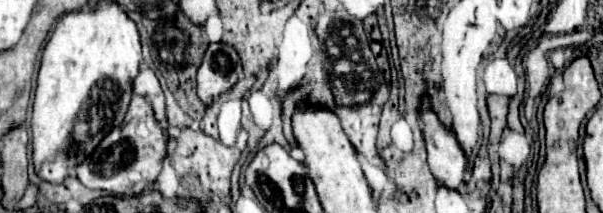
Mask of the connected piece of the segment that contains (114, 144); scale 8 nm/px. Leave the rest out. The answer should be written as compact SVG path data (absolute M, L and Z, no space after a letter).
M133 95L121 127L113 129L77 167L77 177L89 189L105 189L113 195L137 195L157 181L165 157L167 143L163 137L163 127L155 121L151 105L143 97Z

